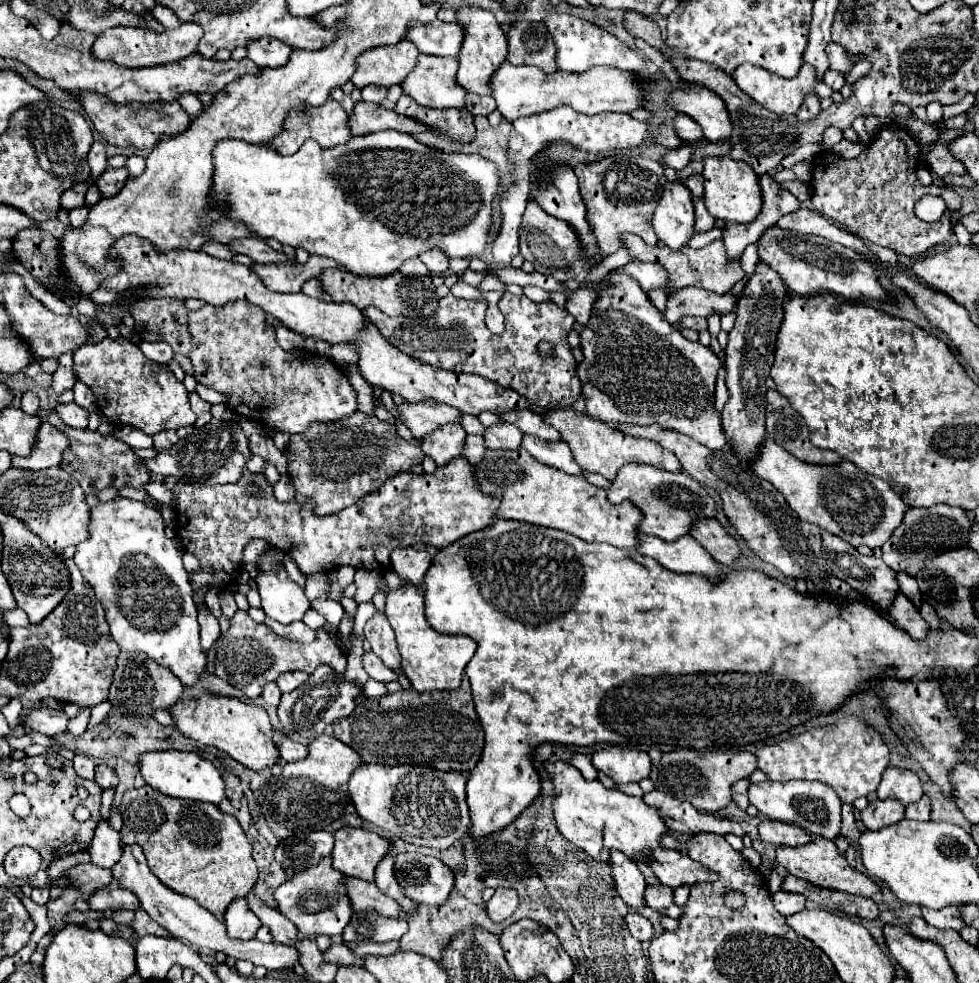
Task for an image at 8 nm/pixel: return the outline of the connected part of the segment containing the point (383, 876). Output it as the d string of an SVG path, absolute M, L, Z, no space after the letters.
M386 857L386 861L382 861L382 865L378 865L378 869L376 869L376 885L384 895L398 901L402 911L408 917L414 913L414 903L402 893L402 887L398 885L398 881L394 877L394 861L392 861L392 857Z

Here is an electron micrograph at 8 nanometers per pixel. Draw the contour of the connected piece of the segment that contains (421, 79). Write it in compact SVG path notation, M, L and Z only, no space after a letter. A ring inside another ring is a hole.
M418 55L414 71L400 83L400 87L424 107L464 107L466 91L456 81L456 69L458 61L454 57Z

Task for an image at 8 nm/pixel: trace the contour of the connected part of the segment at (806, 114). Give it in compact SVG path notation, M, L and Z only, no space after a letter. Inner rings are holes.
M810 95L810 97L802 103L802 109L798 109L796 117L798 117L800 121L810 121L810 119L814 119L820 111L822 111L822 107L820 107L820 99L814 97L814 95Z

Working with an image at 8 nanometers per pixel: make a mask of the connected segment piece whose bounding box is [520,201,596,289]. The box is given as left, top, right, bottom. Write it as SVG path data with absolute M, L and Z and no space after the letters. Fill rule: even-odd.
M526 201L526 211L522 213L522 227L520 227L520 253L526 261L534 265L538 273L552 275L558 281L576 279L582 281L588 289L594 289L596 283L586 283L586 275L596 265L582 265L582 249L578 249L578 237L570 231L570 225L564 221L550 217L544 213L534 201Z

